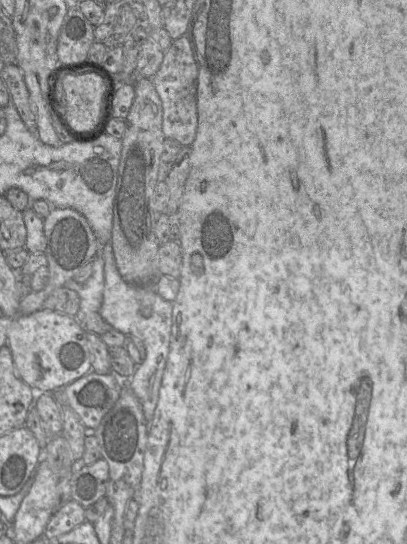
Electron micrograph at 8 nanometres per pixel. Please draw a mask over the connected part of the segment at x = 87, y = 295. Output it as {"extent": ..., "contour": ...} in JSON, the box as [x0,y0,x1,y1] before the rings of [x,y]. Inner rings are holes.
{"extent":[63,255,104,324],"contour":[[[97,255],[93,259],[93,273],[84,283],[78,283],[73,279],[65,282],[63,287],[77,292],[80,297],[80,307],[76,319],[82,324],[87,315],[99,312],[104,292],[104,259]]]}

